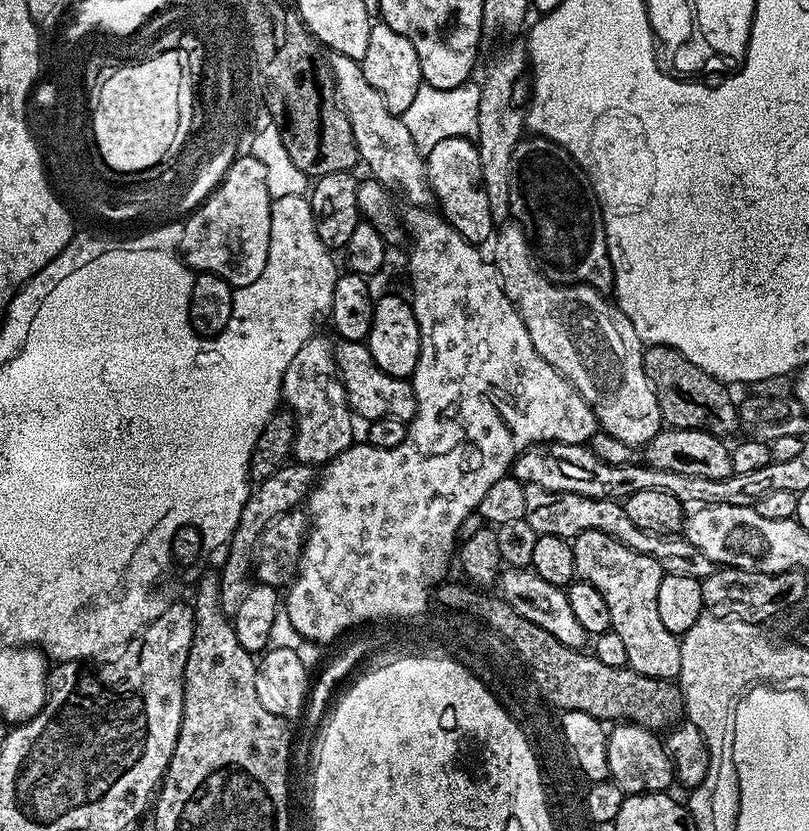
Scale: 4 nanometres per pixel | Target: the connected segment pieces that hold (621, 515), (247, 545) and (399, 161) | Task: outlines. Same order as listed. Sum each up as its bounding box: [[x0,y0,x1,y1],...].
[[523,484,714,581],[219,462,313,613],[327,51,434,205]]

